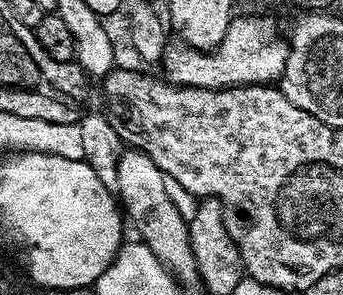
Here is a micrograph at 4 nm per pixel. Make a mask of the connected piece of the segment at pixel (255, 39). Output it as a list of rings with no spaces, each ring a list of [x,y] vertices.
[[[235,16],[230,22],[224,39],[217,47],[209,51],[194,49],[191,45],[170,43],[166,46],[166,54],[163,55],[160,68],[163,69],[165,80],[172,85],[187,85],[197,89],[231,89],[233,85],[269,85],[277,82],[282,76],[288,51],[290,50],[287,38],[282,37],[274,30],[270,21],[257,21],[254,17]]]

